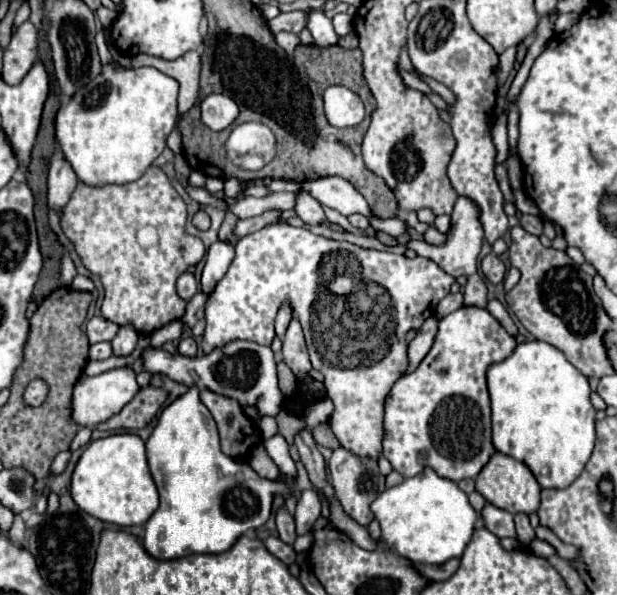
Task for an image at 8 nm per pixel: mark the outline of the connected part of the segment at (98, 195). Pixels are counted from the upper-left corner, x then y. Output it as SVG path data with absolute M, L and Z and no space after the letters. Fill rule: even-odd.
M149 166L143 178L127 184L127 186L83 186L77 184L71 202L65 206L61 216L61 226L67 238L75 244L77 254L81 256L85 268L91 274L101 278L105 288L105 300L101 304L101 314L105 320L115 324L131 324L141 336L149 336L165 324L183 318L187 302L177 296L175 282L181 274L185 274L191 266L197 266L205 256L205 246L199 238L189 236L185 232L187 208L183 198L171 186L165 172L157 166ZM141 226L155 226L159 230L159 244L153 248L141 248L135 240L135 232Z

